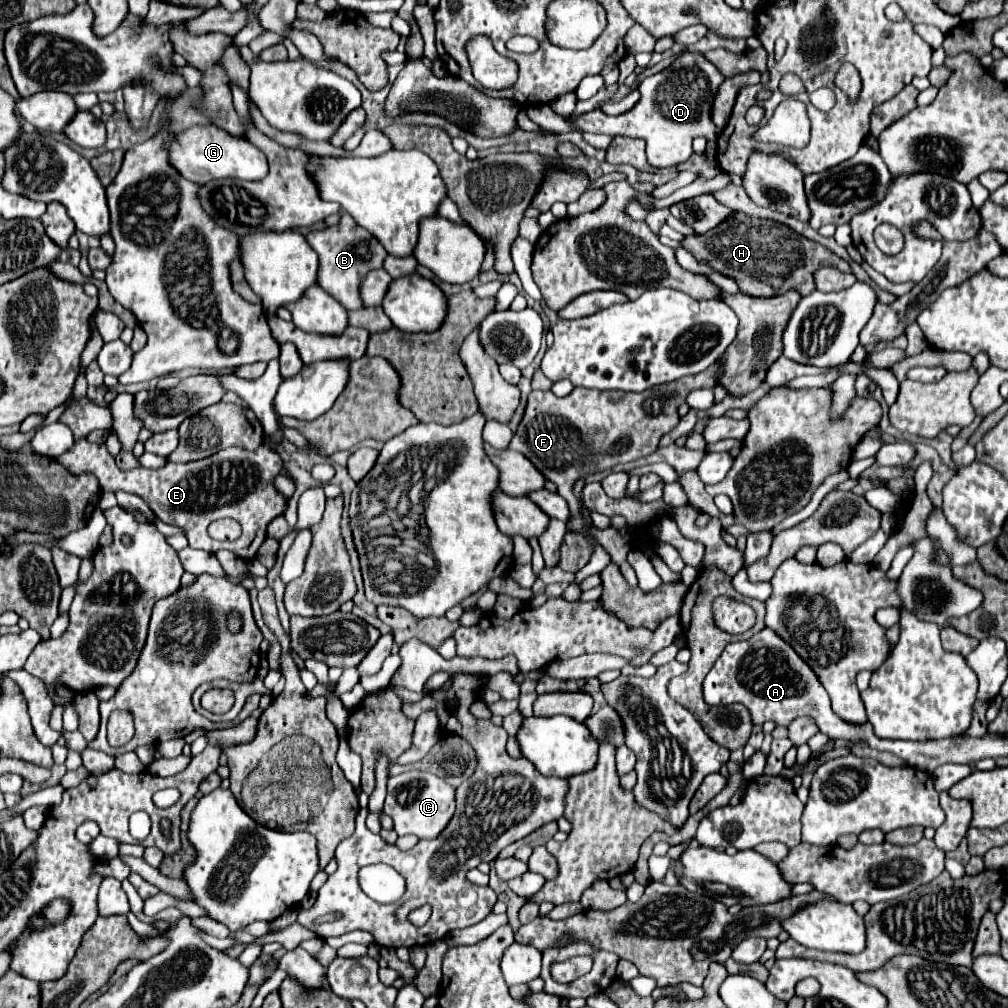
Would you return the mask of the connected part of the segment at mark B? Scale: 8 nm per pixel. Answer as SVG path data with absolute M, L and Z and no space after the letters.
M342 214L340 222L330 228L314 230L306 236L308 244L320 258L320 268L318 268L318 286L322 286L332 298L336 298L346 310L362 310L366 308L362 298L360 298L360 282L366 278L366 274L374 268L382 268L388 252L384 246L368 234L362 226L354 222L350 214Z

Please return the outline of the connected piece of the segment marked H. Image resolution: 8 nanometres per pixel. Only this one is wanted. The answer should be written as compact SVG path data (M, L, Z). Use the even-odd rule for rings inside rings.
M736 212L726 222L712 228L708 234L686 236L682 240L682 246L698 262L710 264L718 272L736 278L736 284L744 294L758 298L774 298L786 294L788 290L800 290L800 296L806 296L814 290L812 272L822 266L834 266L840 272L852 272L846 260L790 230L788 226L776 224L772 220L750 218L742 212Z

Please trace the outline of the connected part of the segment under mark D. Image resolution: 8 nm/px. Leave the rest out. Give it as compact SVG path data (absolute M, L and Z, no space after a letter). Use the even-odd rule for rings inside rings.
M688 52L672 62L670 68L652 74L642 80L638 90L642 92L636 106L620 116L608 116L600 108L586 112L576 120L580 132L610 134L610 136L634 136L646 140L648 162L656 168L670 168L686 162L692 156L692 140L696 136L706 136L714 140L718 136L712 124L712 102L724 74L700 52Z

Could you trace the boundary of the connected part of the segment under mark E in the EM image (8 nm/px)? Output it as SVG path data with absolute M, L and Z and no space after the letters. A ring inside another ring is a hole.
M86 438L78 440L68 452L58 456L56 460L64 468L68 468L72 474L92 472L98 478L100 488L104 492L124 490L144 498L158 520L166 524L182 526L186 530L186 538L192 548L200 548L206 552L216 552L220 548L226 548L242 560L252 560L256 556L260 544L266 538L266 526L276 516L280 516L286 508L282 494L278 494L272 486L274 476L280 474L282 458L278 454L272 454L266 448L266 440L254 452L246 452L240 448L226 448L216 452L214 456L208 456L196 462L186 462L186 464L168 462L160 470L134 468L134 470L122 472L116 466L114 456L106 452L104 444L102 446L92 444ZM216 518L234 518L240 522L242 534L238 540L234 540L234 544L220 542L208 536L206 528Z

